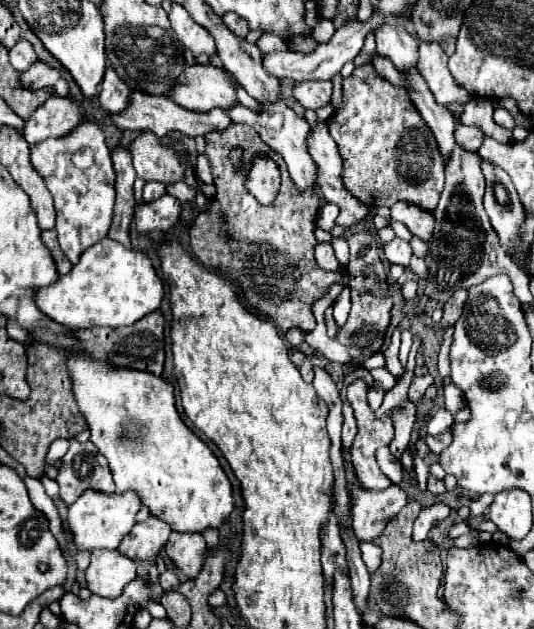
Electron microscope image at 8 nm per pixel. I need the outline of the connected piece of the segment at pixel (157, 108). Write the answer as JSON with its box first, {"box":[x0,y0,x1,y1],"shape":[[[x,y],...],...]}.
{"box":[110,91,230,137],"shape":[[[132,91],[128,107],[124,111],[120,111],[120,113],[110,115],[110,121],[122,131],[124,129],[152,131],[158,137],[164,137],[170,131],[182,131],[182,133],[186,133],[190,137],[198,137],[198,135],[206,135],[210,131],[224,131],[230,125],[230,117],[222,109],[214,109],[214,111],[208,111],[208,113],[196,113],[196,111],[180,107],[170,97],[154,97],[154,95],[146,95],[142,91]]]}

